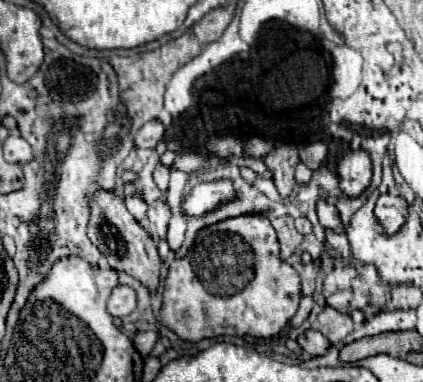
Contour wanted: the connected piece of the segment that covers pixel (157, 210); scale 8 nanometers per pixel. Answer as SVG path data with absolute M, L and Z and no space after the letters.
M157 201L149 207L147 211L147 217L151 219L151 227L149 227L149 235L159 241L161 237L167 235L167 223L169 223L169 217L171 217L171 211L167 207L167 203L163 201Z

